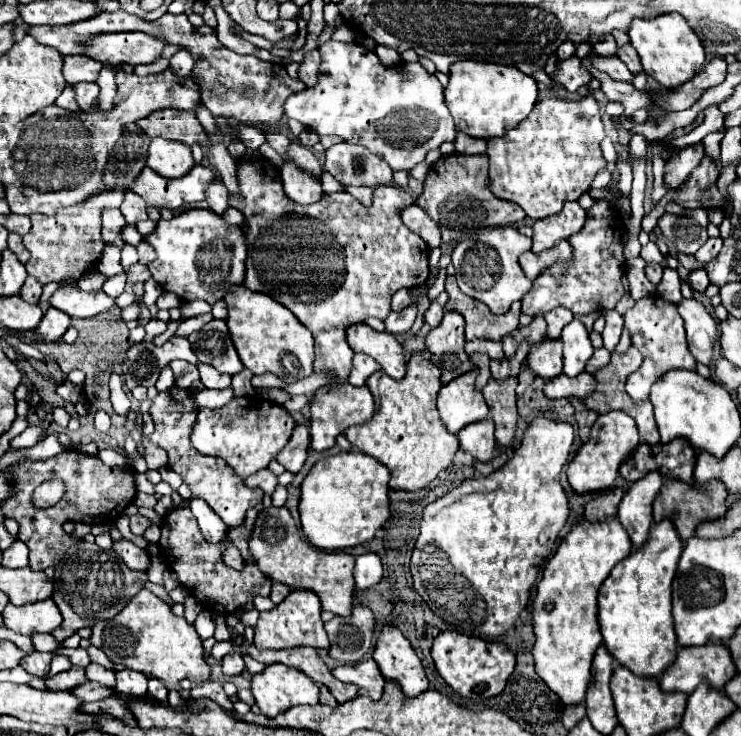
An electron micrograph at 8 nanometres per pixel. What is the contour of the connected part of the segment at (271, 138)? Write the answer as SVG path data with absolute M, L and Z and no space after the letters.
M266 131L264 137L266 137L266 143L270 143L280 155L286 153L286 149L288 149L288 145L290 145L290 139L288 139L286 135L282 135L282 133L278 133L278 131Z

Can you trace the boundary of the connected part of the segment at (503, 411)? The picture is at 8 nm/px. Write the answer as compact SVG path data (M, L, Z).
M508 377L506 381L490 379L482 389L486 403L490 407L490 417L496 425L496 441L500 445L508 445L516 431L516 377Z

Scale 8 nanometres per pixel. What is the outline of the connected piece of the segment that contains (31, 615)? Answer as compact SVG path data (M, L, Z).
M52 599L32 605L8 605L4 609L4 625L16 633L52 633L62 623L62 615Z

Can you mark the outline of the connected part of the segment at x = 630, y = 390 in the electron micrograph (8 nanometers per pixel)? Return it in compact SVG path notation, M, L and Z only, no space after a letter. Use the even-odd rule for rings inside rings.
M658 295L644 297L644 299L636 301L636 305L630 311L626 311L624 321L632 335L632 345L644 355L642 367L636 373L632 373L626 381L626 393L632 397L632 401L646 401L650 395L650 387L666 371L670 371L670 369L694 371L696 369L694 355L688 349L684 321L678 315L678 309L674 303L668 303Z

